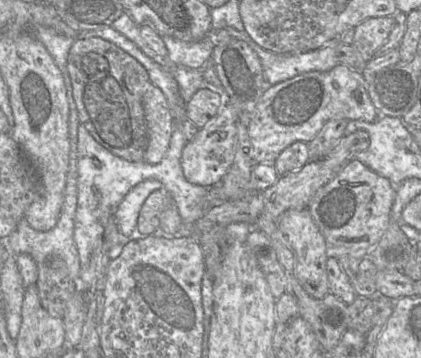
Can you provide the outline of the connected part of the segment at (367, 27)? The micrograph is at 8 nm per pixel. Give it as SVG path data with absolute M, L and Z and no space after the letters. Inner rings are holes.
M392 16L369 18L354 28L353 46L359 51L365 62L388 38L394 23Z

